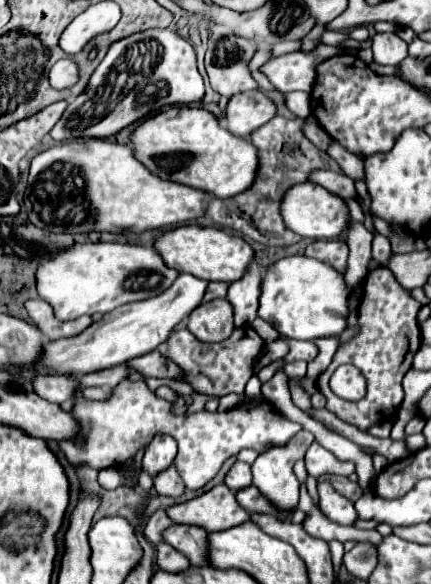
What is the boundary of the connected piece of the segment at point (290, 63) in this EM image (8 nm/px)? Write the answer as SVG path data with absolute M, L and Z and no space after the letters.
M321 44L319 52L313 50L313 54L291 52L277 58L269 58L259 70L267 76L273 88L277 88L279 92L293 92L293 90L311 92L313 78L315 78L315 64L339 52L341 48L337 46Z

